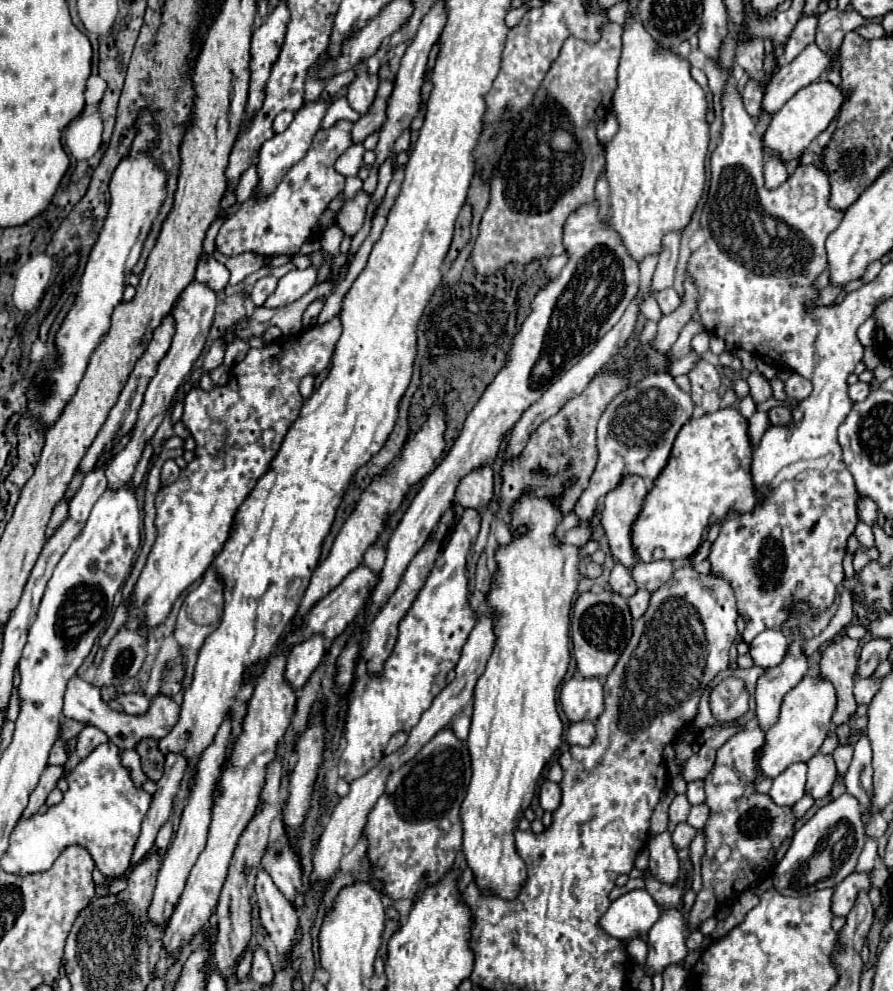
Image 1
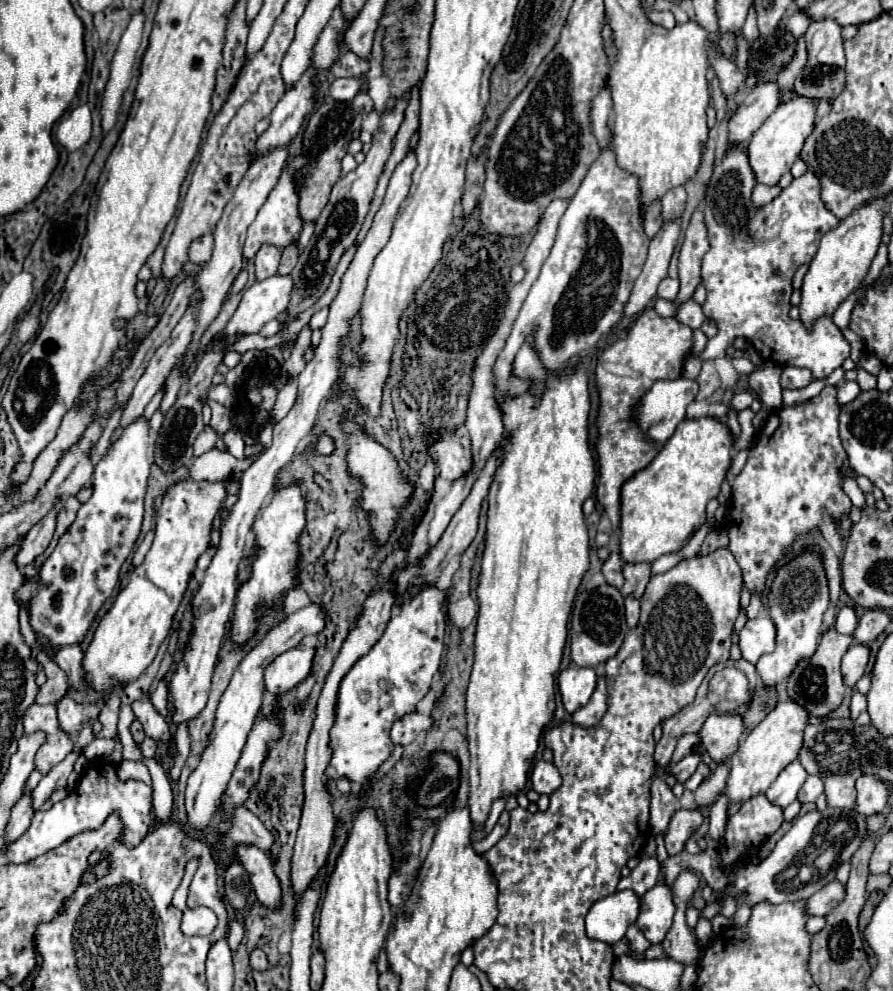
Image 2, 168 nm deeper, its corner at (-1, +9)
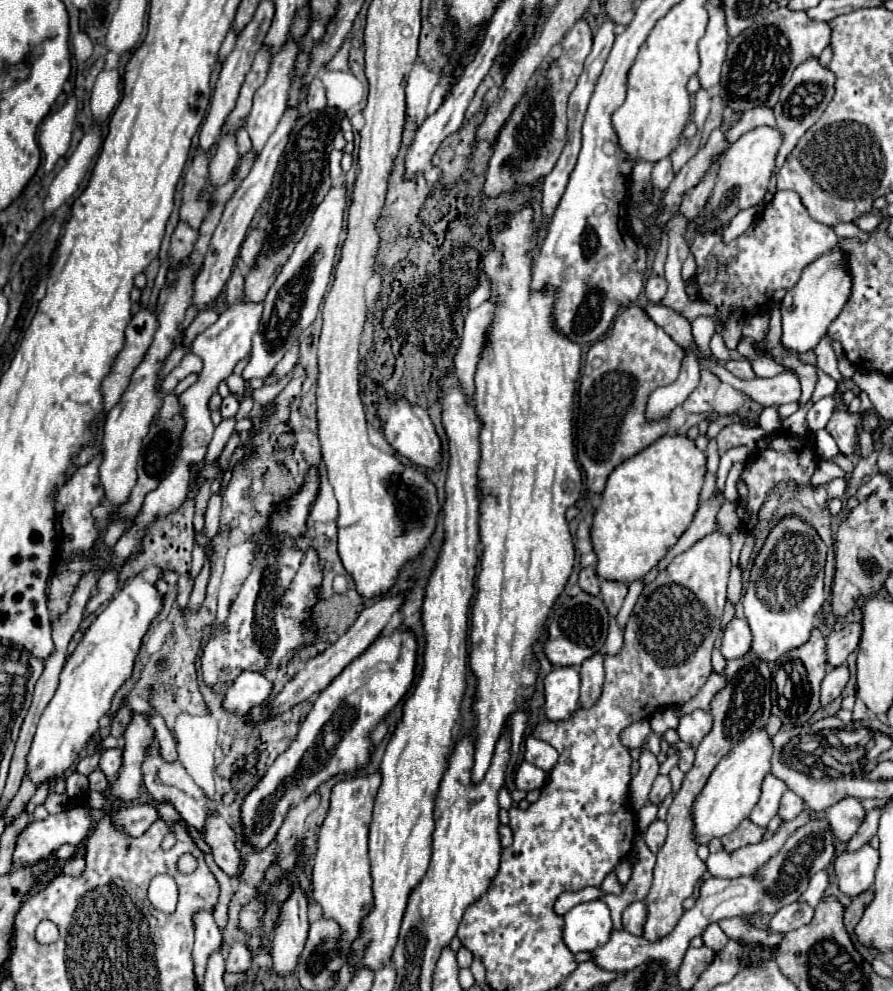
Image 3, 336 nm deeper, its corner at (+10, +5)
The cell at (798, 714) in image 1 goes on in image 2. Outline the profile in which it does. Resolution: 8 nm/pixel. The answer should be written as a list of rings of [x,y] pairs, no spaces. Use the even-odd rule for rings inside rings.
[[[792,700],[778,702],[778,706],[744,738],[744,742],[740,742],[736,754],[732,754],[730,776],[724,790],[728,802],[730,804],[746,802],[756,794],[764,794],[768,786],[776,780],[776,776],[792,760],[798,758],[806,726],[808,726],[808,712],[800,704]]]

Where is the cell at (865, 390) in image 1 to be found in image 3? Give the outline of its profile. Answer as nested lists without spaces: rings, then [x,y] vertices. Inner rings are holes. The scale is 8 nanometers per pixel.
[[[831,394],[831,396],[825,396],[825,398],[821,398],[821,400],[817,400],[815,404],[809,406],[807,424],[813,432],[827,426],[831,414],[835,412],[835,404],[837,404],[837,394]]]

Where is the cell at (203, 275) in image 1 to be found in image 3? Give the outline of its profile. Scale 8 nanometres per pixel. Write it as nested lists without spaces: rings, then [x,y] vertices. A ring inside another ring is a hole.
[[[179,222],[179,226],[175,228],[175,232],[171,236],[171,256],[175,260],[187,258],[193,250],[195,242],[197,242],[197,230],[189,228],[185,222]]]

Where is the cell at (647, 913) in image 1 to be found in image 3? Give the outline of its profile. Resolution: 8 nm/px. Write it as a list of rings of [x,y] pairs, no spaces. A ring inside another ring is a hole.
[[[603,900],[577,904],[565,914],[563,942],[575,954],[603,946],[609,942],[611,932],[611,912]]]

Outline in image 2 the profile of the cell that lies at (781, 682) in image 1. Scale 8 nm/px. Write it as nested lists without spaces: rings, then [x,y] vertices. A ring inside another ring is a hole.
[[[806,548],[802,554],[776,570],[776,578],[768,594],[768,610],[776,626],[776,648],[774,652],[764,654],[756,664],[758,674],[762,676],[762,682],[766,686],[776,686],[778,682],[784,682],[796,668],[798,660],[810,658],[814,654],[822,628],[822,614],[828,606],[828,578],[824,574],[820,552]]]

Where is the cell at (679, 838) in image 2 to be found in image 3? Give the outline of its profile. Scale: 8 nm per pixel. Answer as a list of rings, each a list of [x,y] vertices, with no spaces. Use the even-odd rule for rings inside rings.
[[[655,820],[645,832],[645,844],[649,846],[651,852],[659,852],[665,838],[667,838],[667,824],[663,820]]]

